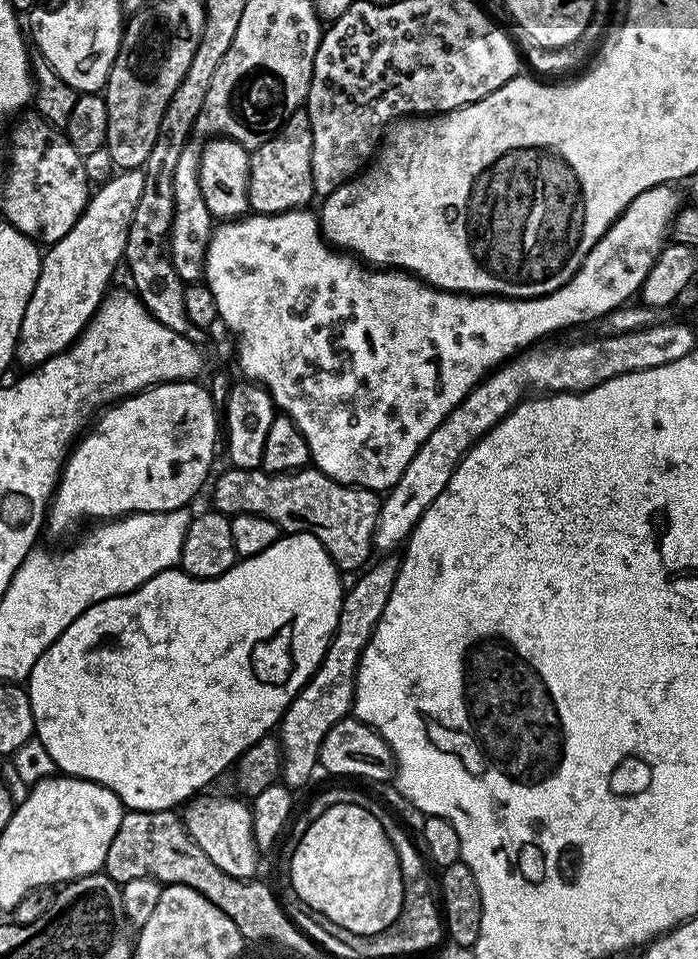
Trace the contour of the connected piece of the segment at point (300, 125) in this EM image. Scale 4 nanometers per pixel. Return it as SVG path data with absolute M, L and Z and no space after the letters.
M307 111L290 114L290 118L266 142L251 149L250 178L248 179L248 206L253 213L272 216L276 212L293 212L296 208L311 205L314 200L312 187L312 127Z

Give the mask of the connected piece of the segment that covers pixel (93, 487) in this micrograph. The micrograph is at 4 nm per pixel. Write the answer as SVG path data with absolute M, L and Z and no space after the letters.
M196 382L157 384L151 390L125 396L113 403L103 413L105 416L97 424L95 421L68 453L56 495L50 501L47 531L68 532L83 516L93 516L96 522L107 522L134 512L172 512L188 506L203 486L212 468L212 455L216 452L218 408L212 403L211 391L198 385Z

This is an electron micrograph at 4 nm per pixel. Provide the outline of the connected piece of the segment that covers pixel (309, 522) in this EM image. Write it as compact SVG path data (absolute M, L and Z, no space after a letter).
M228 466L225 469L212 488L211 507L215 511L222 512L229 518L233 516L270 518L270 522L274 522L280 528L281 533L305 532L310 534L314 538L318 538L318 542L322 542L322 546L330 554L330 558L341 573L359 573L369 563L368 555L373 555L374 552L372 539L378 522L381 501L381 497L373 489L340 484L315 466L302 468L299 472L265 472L261 467L234 468Z

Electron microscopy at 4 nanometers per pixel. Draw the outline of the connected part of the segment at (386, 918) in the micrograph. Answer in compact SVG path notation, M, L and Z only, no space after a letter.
M339 804L330 806L314 822L310 822L310 830L302 834L302 842L298 842L298 850L294 850L294 858L290 862L291 891L308 908L313 908L317 917L334 922L337 928L350 930L356 936L373 936L386 930L398 918L404 901L402 886L402 870L398 866L398 854L394 854L394 846L382 830L382 822L357 804Z

